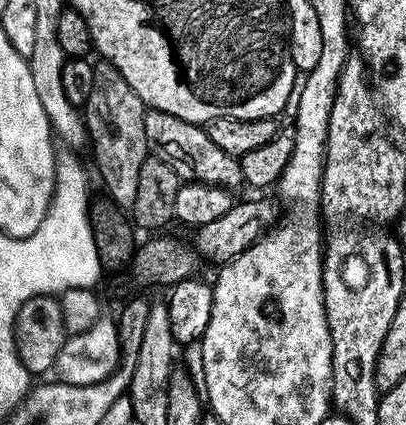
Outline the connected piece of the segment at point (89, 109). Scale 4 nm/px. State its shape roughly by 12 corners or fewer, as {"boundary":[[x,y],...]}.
{"boundary":[[95,66],[83,107],[109,192],[129,210],[148,158],[147,108],[120,73]]}

